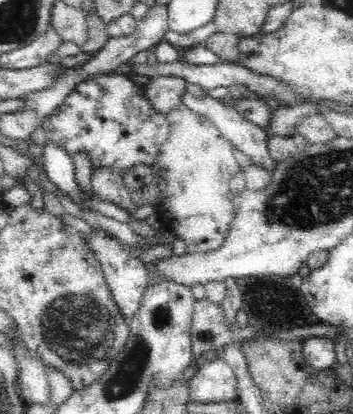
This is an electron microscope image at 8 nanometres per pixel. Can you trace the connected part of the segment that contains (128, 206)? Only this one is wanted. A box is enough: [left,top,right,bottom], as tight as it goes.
[91,166,137,215]

